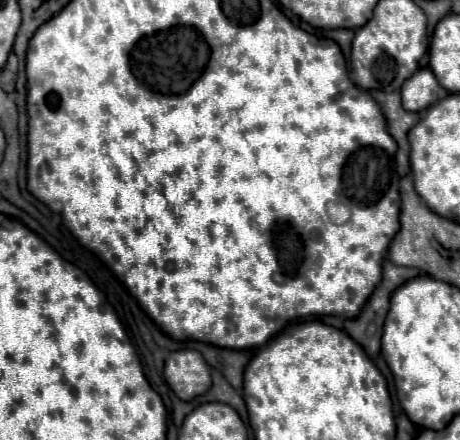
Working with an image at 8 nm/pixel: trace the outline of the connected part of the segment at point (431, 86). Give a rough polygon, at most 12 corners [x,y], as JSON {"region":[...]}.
{"region":[[419,69],[401,87],[405,111],[423,111],[441,99],[431,69]]}

